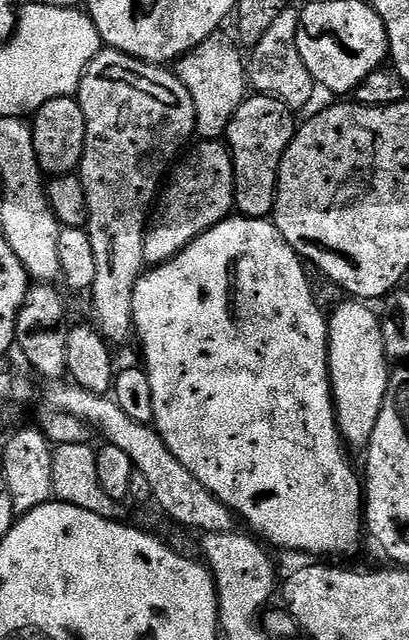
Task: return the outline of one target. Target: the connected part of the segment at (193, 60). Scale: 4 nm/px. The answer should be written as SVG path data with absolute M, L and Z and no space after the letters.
M223 35L204 39L192 51L188 51L173 62L172 71L188 87L192 103L196 107L194 132L202 141L222 141L232 123L232 115L248 96L248 61L243 50L233 40Z

